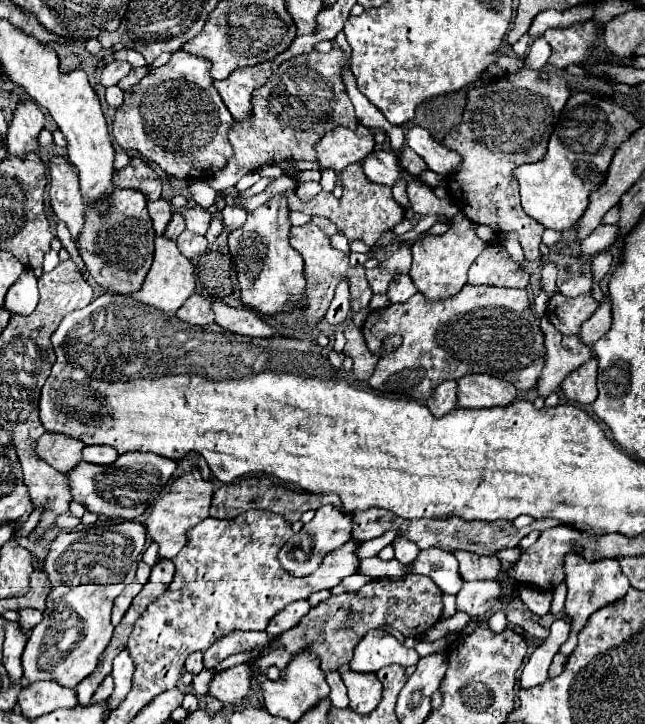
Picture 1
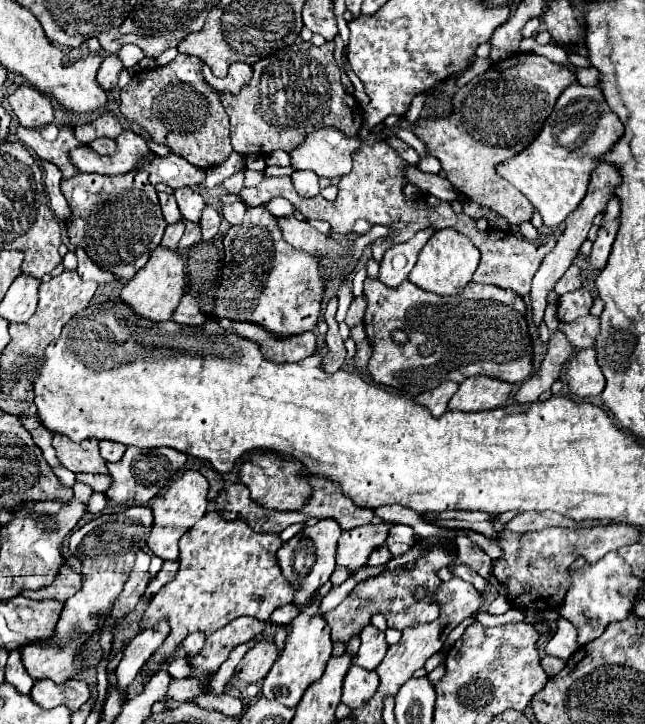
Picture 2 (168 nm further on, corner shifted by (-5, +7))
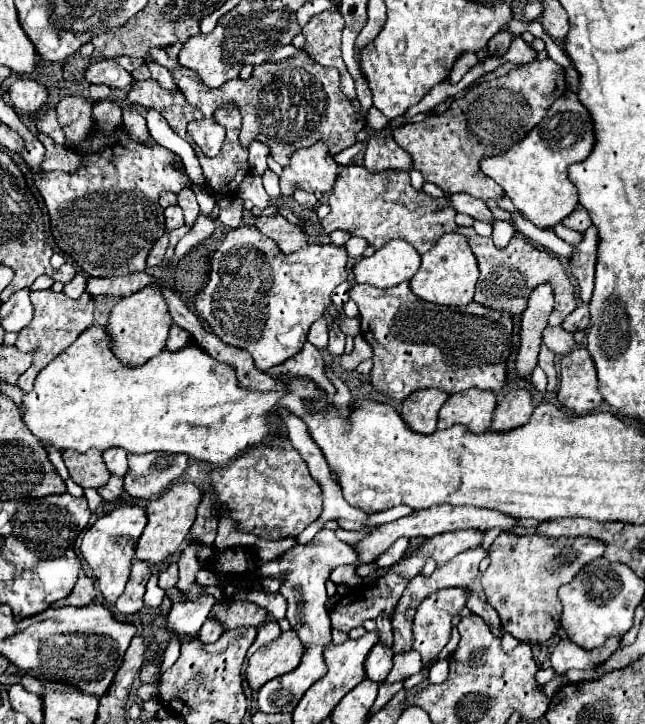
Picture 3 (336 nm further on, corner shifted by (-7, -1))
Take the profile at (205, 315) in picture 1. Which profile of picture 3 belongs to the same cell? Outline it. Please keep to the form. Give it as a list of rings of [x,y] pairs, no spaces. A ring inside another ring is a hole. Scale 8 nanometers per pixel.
[[[171,325],[171,331],[169,331],[169,339],[167,339],[167,349],[171,351],[177,351],[181,347],[185,347],[187,343],[191,341],[191,333],[177,327],[177,325]]]

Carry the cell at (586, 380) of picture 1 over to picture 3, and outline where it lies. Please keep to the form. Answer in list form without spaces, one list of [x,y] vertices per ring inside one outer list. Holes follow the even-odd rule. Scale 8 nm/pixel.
[[[585,347],[563,357],[557,399],[573,413],[589,413],[603,405],[595,363]]]

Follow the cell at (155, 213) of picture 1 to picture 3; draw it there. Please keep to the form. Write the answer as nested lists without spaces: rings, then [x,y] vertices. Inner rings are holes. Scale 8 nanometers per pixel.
[[[171,205],[165,209],[165,225],[167,225],[167,231],[173,231],[183,225],[183,211],[179,205]]]

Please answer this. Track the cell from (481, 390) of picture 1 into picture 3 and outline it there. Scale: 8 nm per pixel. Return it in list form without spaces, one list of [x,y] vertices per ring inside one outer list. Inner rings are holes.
[[[473,389],[473,391],[463,391],[461,395],[451,395],[445,405],[439,411],[439,429],[449,429],[457,423],[469,427],[473,433],[485,433],[491,429],[491,421],[493,421],[493,413],[497,409],[497,397],[493,391],[481,391],[481,389]]]

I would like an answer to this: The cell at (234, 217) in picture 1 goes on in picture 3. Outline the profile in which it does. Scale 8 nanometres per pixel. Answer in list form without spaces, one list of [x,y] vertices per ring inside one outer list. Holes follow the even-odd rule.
[[[233,197],[233,205],[229,209],[219,209],[219,221],[223,225],[231,227],[231,229],[237,229],[243,223],[241,205],[243,205],[243,199],[241,197]]]

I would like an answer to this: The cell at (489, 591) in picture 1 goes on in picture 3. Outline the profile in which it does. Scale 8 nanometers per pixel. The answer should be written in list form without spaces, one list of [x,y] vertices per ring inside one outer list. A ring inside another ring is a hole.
[[[443,589],[441,593],[429,595],[417,609],[413,619],[413,649],[421,653],[423,667],[429,669],[441,649],[451,639],[453,617],[461,613],[467,603],[467,591],[457,589]]]

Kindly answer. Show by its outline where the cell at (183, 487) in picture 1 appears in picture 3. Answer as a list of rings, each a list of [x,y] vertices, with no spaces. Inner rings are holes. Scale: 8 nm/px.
[[[175,483],[165,493],[161,493],[157,499],[153,499],[145,509],[149,521],[137,543],[135,557],[147,563],[163,563],[165,559],[175,555],[179,545],[187,539],[195,523],[199,503],[201,503],[201,491],[195,483]]]

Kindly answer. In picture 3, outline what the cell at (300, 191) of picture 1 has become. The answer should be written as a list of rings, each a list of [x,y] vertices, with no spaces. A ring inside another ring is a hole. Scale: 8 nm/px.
[[[297,189],[297,191],[293,193],[293,199],[295,199],[301,207],[305,207],[305,209],[315,209],[315,207],[317,207],[317,197],[315,197],[313,193],[309,193],[309,191]]]

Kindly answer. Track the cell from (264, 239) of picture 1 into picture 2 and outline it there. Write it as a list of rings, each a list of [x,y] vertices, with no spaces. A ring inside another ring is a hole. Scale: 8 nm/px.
[[[249,207],[239,225],[223,237],[223,269],[215,291],[215,317],[249,321],[275,337],[291,337],[313,331],[319,319],[325,281],[319,259],[283,241],[275,217],[263,207]]]

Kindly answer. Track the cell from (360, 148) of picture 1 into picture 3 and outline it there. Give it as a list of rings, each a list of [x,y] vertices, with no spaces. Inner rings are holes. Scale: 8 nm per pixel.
[[[317,141],[291,155],[291,163],[281,173],[281,193],[291,195],[295,187],[313,193],[329,193],[337,181],[339,167],[341,165],[333,159],[327,145]]]

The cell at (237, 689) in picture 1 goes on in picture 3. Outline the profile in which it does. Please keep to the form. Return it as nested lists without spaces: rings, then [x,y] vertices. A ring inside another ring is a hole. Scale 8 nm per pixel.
[[[293,631],[281,633],[275,641],[257,649],[249,657],[245,669],[249,687],[257,691],[267,681],[293,671],[301,661],[301,651],[301,641],[297,639],[297,635],[293,635]]]

